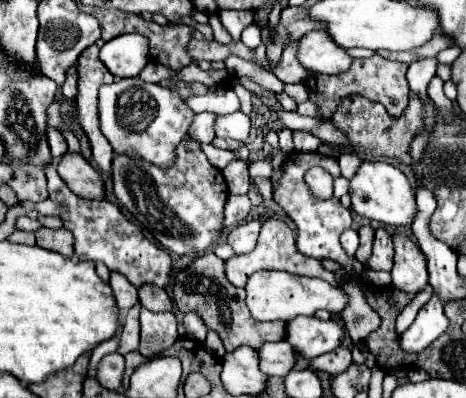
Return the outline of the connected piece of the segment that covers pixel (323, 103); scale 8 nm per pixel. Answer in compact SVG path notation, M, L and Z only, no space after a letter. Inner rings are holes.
M373 55L369 59L355 59L351 69L347 69L345 73L313 75L311 79L305 81L305 85L307 85L307 91L315 93L315 97L309 97L309 99L313 103L317 103L317 107L319 107L317 119L321 119L321 121L327 121L327 117L331 117L331 113L335 111L337 103L351 93L359 93L371 101L383 103L389 115L401 115L407 107L407 95L409 95L409 85L407 85L405 73L407 73L407 63L397 63L397 61L389 61L379 55Z

